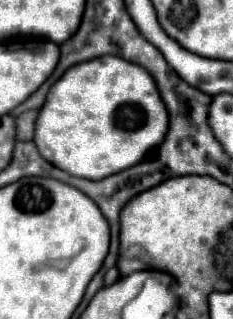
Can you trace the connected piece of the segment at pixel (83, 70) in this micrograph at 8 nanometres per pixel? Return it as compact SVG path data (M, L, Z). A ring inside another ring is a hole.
M101 56L71 66L49 88L45 104L41 106L41 112L35 120L33 142L37 144L41 156L49 160L49 164L61 168L63 172L69 172L71 176L99 180L129 166L135 166L151 148L161 144L165 132L167 110L151 74L145 68L123 58Z

